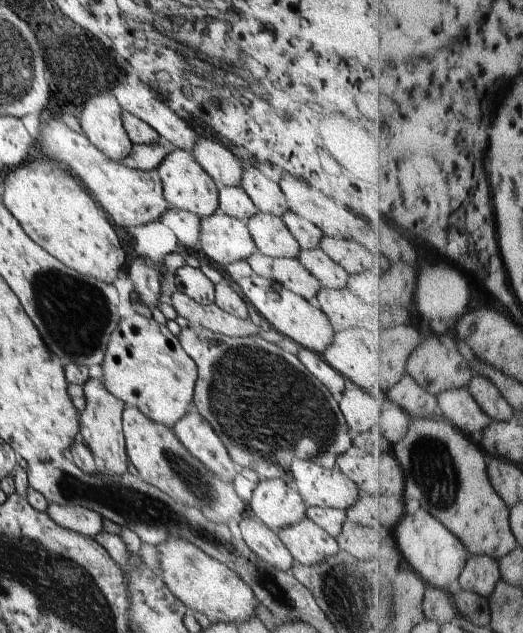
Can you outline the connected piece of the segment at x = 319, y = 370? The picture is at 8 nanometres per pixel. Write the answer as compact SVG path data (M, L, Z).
M300 348L297 356L300 361L313 373L334 395L340 397L345 386L345 378L340 375L321 354L306 348Z

